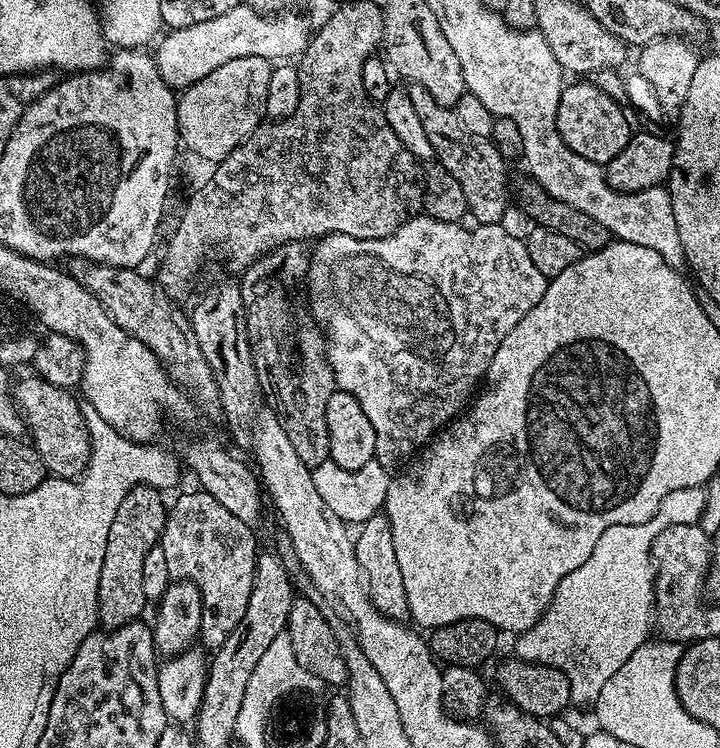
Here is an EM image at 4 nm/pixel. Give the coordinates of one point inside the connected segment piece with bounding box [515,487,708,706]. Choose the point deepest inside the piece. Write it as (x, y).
(601, 613)

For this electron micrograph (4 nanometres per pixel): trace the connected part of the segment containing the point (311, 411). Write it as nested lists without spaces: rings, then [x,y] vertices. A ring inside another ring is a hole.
[[[284,245],[280,249],[272,249],[260,257],[245,271],[240,280],[238,296],[247,314],[248,341],[252,347],[252,361],[258,374],[258,382],[263,395],[270,403],[271,411],[282,422],[282,430],[286,430],[294,450],[298,450],[298,458],[306,462],[310,469],[317,468],[322,462],[329,460],[330,434],[326,430],[326,406],[324,400],[308,400],[308,340],[304,340],[304,324],[300,324],[300,308],[296,308],[296,293],[293,289],[308,274],[310,256],[306,251],[300,252],[293,245]]]

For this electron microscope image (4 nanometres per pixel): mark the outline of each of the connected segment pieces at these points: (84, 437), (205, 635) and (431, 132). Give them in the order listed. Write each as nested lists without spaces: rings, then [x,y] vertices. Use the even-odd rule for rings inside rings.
[[[37,376],[15,383],[12,397],[30,430],[31,443],[38,451],[47,471],[57,479],[76,479],[87,468],[91,452],[88,427],[85,426],[83,407],[76,402],[69,389],[54,386]]]
[[[195,490],[196,492],[184,492],[176,501],[171,501],[170,507],[167,509],[164,517],[164,532],[160,535],[159,548],[162,550],[163,556],[166,558],[166,570],[169,577],[173,581],[188,580],[192,584],[198,586],[200,597],[202,598],[202,622],[200,623],[199,643],[204,643],[203,647],[208,650],[215,650],[223,646],[226,638],[230,638],[230,634],[234,630],[234,626],[238,626],[238,622],[242,622],[242,614],[246,614],[246,606],[250,602],[250,590],[254,586],[254,572],[256,570],[256,558],[258,555],[258,547],[256,548],[256,536],[252,533],[253,525],[242,518],[234,518],[234,514],[230,514],[230,510],[226,510],[226,506],[222,506],[222,502],[218,502],[218,498],[214,498],[210,493],[203,490]]]
[[[408,84],[406,91],[410,94],[410,102],[414,102],[422,130],[426,130],[426,138],[430,138],[435,163],[446,166],[446,170],[450,170],[450,174],[454,174],[456,181],[462,185],[471,219],[474,218],[476,224],[501,223],[503,212],[510,205],[510,180],[508,184],[508,168],[499,150],[491,144],[493,141],[469,136],[456,111],[434,102],[432,95],[422,90],[422,86]]]

